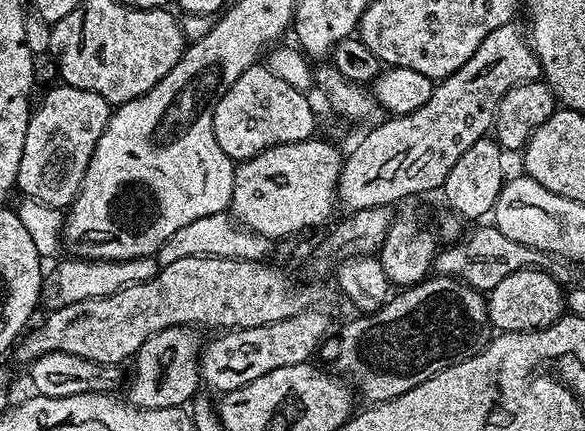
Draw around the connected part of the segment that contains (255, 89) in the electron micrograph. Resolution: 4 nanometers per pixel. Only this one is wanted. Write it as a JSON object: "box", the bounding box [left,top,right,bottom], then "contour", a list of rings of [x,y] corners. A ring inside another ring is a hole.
{"box":[212,65,315,162],"contour":[[[252,65],[218,96],[212,126],[220,150],[230,160],[241,162],[277,144],[311,139],[315,135],[314,112],[306,97],[305,91],[276,77],[267,66]]]}

